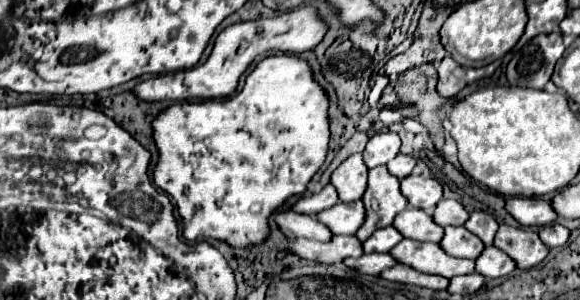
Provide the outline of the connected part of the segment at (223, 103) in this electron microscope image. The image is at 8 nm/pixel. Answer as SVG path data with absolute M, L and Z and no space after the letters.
M269 55L265 59L261 59L257 63L257 67L247 75L245 79L245 87L241 89L241 93L237 97L229 97L229 99L215 99L215 101L179 101L169 105L167 109L163 109L151 123L153 127L153 139L159 151L159 159L157 165L153 169L153 181L159 189L163 189L167 195L171 195L171 199L175 199L177 203L177 211L183 217L183 237L187 241L197 241L197 239L217 239L217 241L225 241L231 247L237 249L249 249L253 245L261 245L269 233L269 217L275 209L279 209L285 199L293 197L293 195L301 195L307 191L309 181L313 179L313 175L321 169L327 151L329 151L329 97L325 93L325 89L315 81L313 77L313 69L309 65L307 59L297 57L297 55Z

